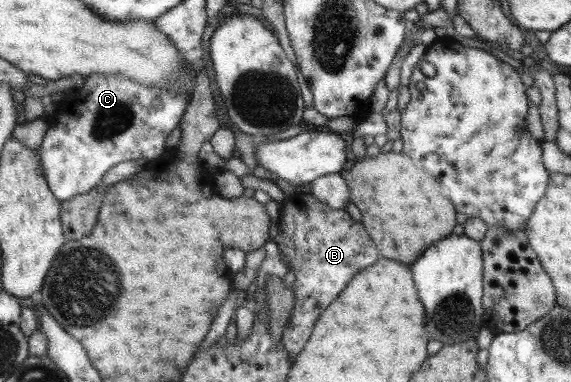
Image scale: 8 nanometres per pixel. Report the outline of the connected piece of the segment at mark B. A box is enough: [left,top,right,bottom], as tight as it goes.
[273,193,381,365]

